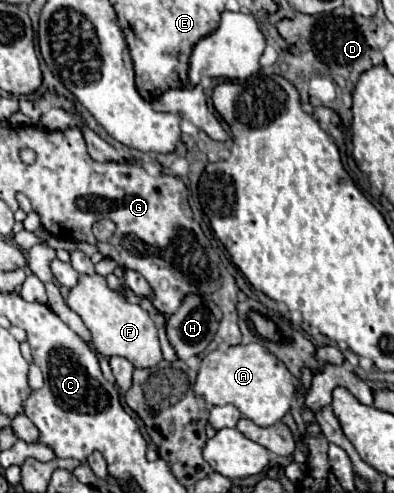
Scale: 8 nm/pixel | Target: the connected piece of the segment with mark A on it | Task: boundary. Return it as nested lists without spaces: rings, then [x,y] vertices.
[[[253,342],[245,346],[231,346],[227,352],[209,352],[201,360],[195,394],[203,396],[209,406],[233,404],[257,426],[273,426],[291,410],[291,400],[295,398],[295,380],[283,362],[271,356],[271,352],[267,352],[261,344]]]

